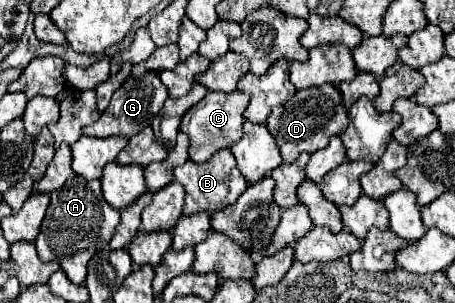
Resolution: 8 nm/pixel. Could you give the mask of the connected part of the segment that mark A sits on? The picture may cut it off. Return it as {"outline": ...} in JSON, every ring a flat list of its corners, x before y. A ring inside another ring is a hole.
{"outline":[[74,175,60,189,50,193,50,205,34,245,42,261,58,259,60,267,70,277,70,281,82,283,86,279,88,261,94,257,96,251,102,251,110,243,118,223,120,211,106,203,100,191,100,181,88,181,80,175]]}

